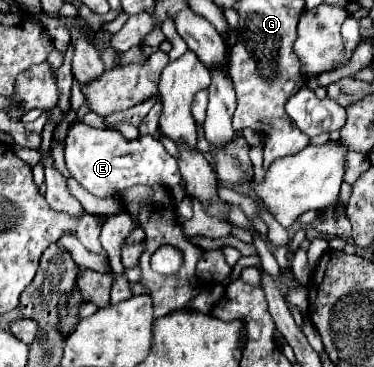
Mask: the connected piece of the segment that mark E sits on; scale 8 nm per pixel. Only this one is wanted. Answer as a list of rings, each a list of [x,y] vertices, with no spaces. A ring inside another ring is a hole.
[[[74,121],[68,127],[66,165],[70,175],[96,197],[112,197],[116,191],[134,185],[174,187],[182,179],[176,159],[166,153],[166,149],[158,139],[150,135],[142,135],[134,141],[128,141],[116,129],[94,129],[82,121]]]

